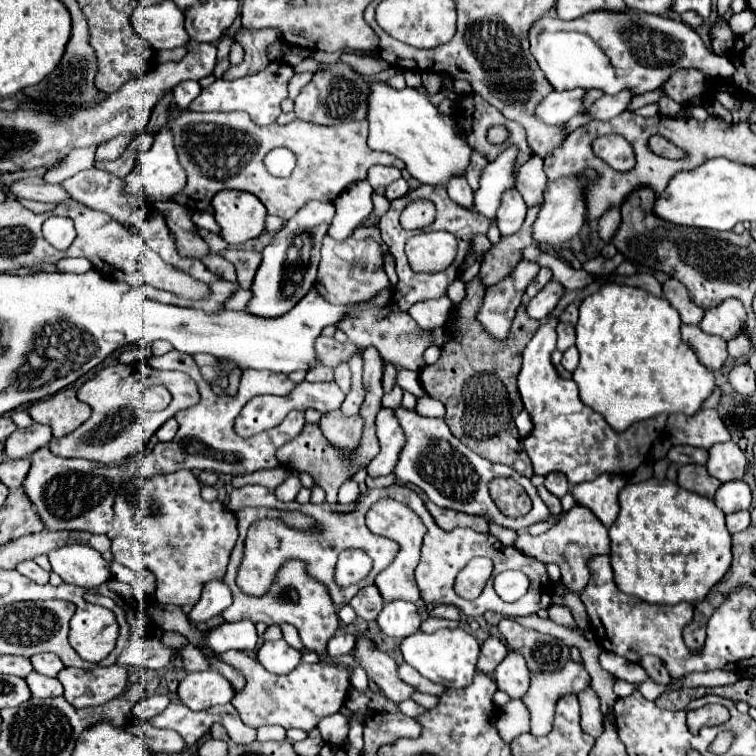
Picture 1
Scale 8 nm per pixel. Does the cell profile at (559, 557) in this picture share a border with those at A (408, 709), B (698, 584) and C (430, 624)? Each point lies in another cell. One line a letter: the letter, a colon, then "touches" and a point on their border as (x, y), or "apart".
A: apart
B: touches (609, 541)
C: apart

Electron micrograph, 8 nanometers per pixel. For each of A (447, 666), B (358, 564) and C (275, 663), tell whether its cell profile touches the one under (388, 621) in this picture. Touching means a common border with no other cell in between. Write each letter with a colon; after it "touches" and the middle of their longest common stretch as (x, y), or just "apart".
A: touches (411, 633)
B: apart
C: apart

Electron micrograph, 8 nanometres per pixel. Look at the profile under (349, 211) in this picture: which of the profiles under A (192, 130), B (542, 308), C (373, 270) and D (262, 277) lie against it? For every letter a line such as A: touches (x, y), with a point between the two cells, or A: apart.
A: touches (347, 187)
B: apart
C: touches (337, 239)
D: touches (332, 218)

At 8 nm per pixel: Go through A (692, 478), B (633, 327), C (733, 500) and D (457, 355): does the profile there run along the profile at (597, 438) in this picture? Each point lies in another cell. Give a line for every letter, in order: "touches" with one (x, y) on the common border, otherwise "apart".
A: apart
B: touches (604, 418)
C: apart
D: touches (521, 365)

